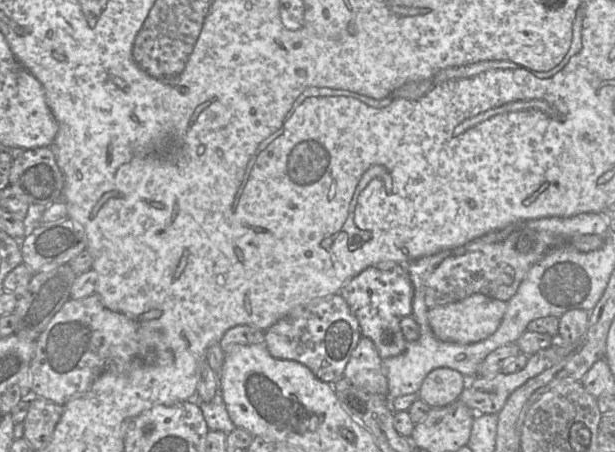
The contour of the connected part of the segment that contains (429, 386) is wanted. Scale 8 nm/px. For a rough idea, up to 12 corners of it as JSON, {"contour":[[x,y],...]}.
{"contour":[[434,369],[423,380],[418,398],[430,408],[459,399],[464,379],[456,370]]}

